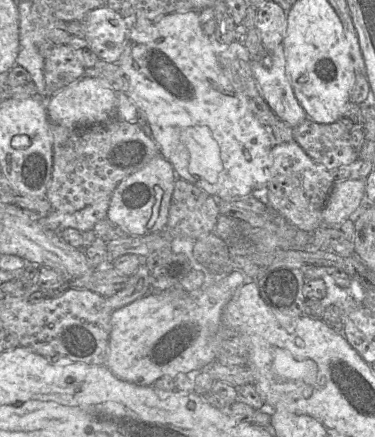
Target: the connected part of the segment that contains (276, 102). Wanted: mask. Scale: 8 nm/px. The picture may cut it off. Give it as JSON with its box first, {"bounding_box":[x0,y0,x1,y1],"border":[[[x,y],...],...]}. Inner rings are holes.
{"bounding_box":[252,44,307,128],"border":[[[283,44],[269,52],[271,66],[266,67],[260,60],[252,59],[252,70],[261,94],[271,110],[291,128],[307,117],[298,102],[286,70]]]}

